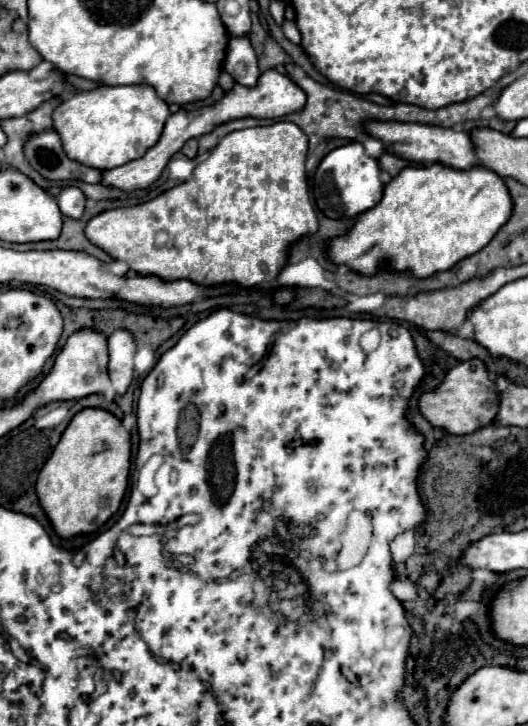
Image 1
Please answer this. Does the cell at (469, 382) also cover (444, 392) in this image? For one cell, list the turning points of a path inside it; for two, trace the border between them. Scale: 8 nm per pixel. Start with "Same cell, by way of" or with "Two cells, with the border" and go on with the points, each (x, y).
Same cell, by way of (459, 391)

